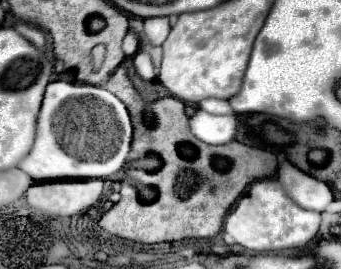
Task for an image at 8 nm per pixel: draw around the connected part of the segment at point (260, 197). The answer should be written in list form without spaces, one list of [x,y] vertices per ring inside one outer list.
[[[263,178],[249,186],[249,192],[239,198],[235,208],[227,214],[223,230],[243,248],[253,252],[281,252],[287,248],[307,246],[321,224],[319,212],[309,212],[287,196],[277,178]]]

